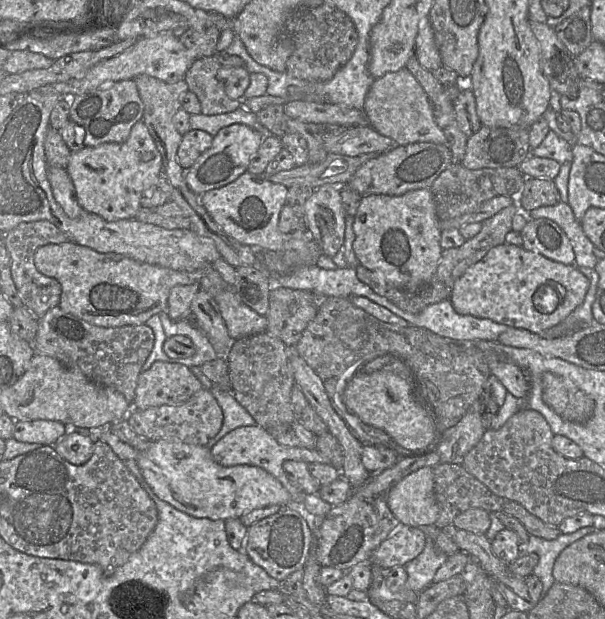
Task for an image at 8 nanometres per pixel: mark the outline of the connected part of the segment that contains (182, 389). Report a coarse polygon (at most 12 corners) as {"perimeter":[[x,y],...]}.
{"perimeter":[[155,361],[133,409],[180,405],[203,385],[189,367]]}

